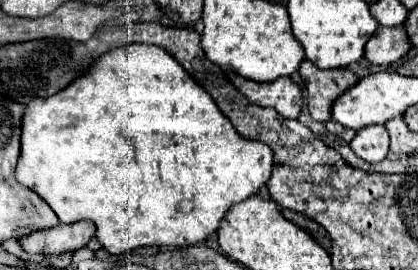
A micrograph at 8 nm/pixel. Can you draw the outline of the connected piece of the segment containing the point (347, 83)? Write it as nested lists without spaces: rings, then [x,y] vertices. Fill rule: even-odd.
[[[301,61],[299,75],[307,87],[309,113],[313,119],[325,123],[331,121],[331,105],[333,101],[353,87],[359,79],[351,69],[317,69],[311,61]]]

